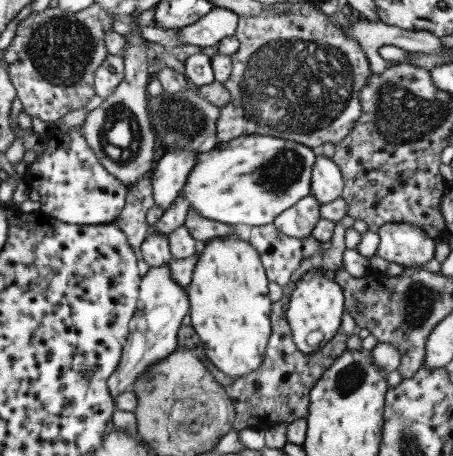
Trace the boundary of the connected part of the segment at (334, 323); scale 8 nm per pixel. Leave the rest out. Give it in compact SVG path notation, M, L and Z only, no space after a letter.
M308 269L294 282L284 314L295 347L301 353L313 353L323 347L339 328L343 306L341 287L331 277L323 275L321 269Z

